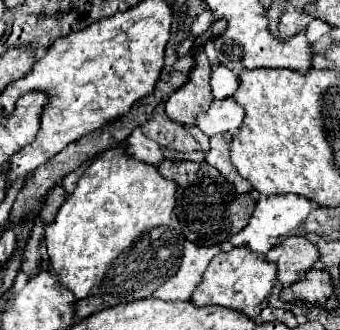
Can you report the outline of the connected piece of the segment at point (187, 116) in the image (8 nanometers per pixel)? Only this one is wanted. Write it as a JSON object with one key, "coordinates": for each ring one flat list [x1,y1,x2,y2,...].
{"coordinates":[[198,50,194,58,198,58,198,62,190,72,188,82,166,100,168,118,186,128,194,126,196,116,208,110,214,100,210,92,210,62,202,50]]}

